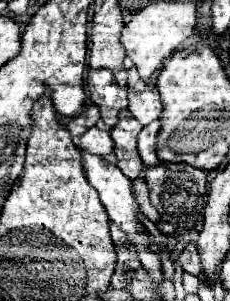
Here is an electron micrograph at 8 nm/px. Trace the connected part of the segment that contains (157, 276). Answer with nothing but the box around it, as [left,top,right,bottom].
[80,151,164,285]

